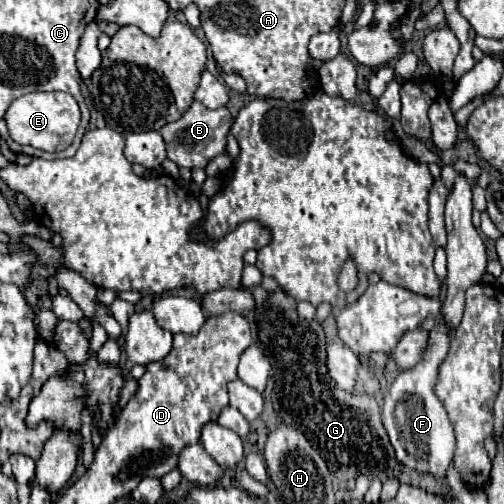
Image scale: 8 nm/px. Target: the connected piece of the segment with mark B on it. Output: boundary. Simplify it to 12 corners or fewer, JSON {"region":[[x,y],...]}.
{"region":[[226,107],[188,111],[160,131],[178,167],[206,167],[226,149]]}

